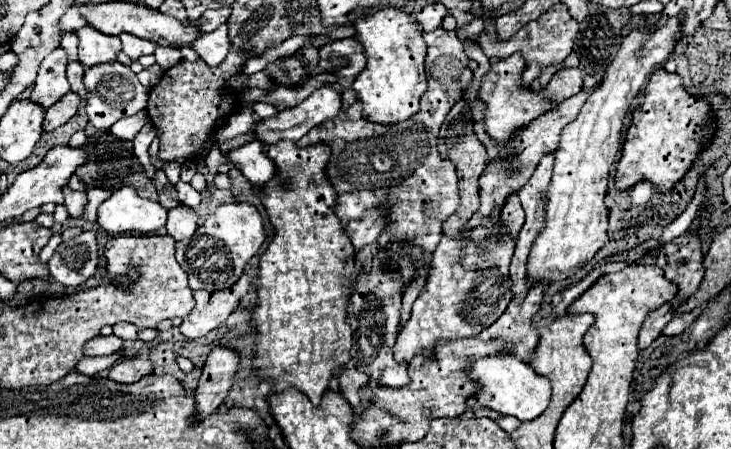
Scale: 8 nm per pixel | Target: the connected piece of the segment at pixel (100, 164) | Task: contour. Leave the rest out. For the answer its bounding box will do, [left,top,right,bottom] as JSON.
[77,131,159,199]

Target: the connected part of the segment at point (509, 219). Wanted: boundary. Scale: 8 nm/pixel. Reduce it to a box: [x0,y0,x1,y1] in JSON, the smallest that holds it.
[501,193,525,237]

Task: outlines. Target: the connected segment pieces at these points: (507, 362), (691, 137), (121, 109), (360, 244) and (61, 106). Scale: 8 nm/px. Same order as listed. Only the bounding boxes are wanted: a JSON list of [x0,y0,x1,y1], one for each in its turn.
[[467,355,551,421],[615,69,713,191],[83,61,149,129],[345,209,385,253],[43,91,81,131]]

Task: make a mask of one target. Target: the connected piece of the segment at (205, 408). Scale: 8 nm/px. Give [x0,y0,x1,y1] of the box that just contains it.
[195,345,241,417]

